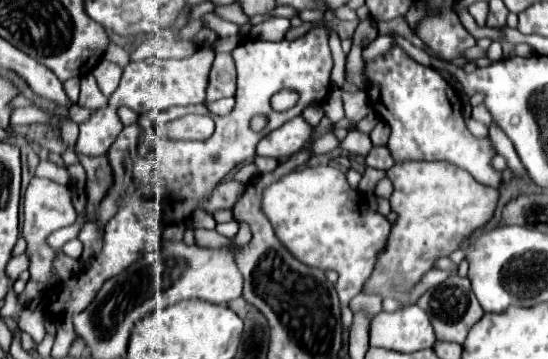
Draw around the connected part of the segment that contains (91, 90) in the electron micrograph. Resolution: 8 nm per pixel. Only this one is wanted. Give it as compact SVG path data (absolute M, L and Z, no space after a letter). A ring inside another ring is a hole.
M94 75L82 77L82 89L80 89L78 105L86 107L86 109L100 109L106 105L106 97L100 93Z

